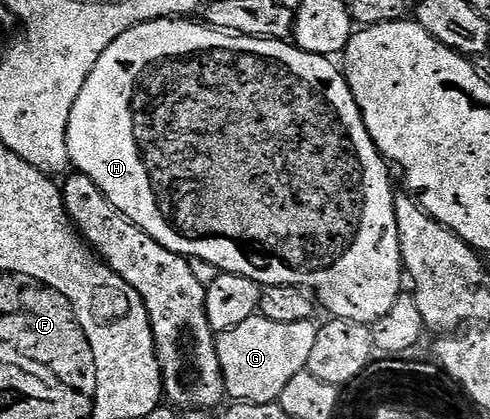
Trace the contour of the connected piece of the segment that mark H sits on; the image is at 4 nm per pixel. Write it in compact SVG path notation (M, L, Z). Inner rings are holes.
M162 18L161 20L146 22L140 26L129 28L129 32L117 36L117 40L113 40L113 44L109 44L109 48L105 48L105 52L101 52L101 60L97 60L93 72L89 72L89 76L85 80L85 88L81 88L81 96L77 96L77 104L73 104L73 112L69 112L67 147L69 148L70 165L75 166L74 169L78 173L89 176L89 180L93 180L93 184L97 184L97 188L101 188L103 195L130 222L140 226L149 236L153 236L153 240L161 243L166 250L172 250L174 254L182 254L186 259L200 258L201 260L209 260L209 264L216 266L220 272L240 274L246 278L252 278L259 283L260 287L272 286L273 284L301 284L305 288L315 291L318 305L322 309L324 306L331 318L344 318L345 320L368 324L376 323L379 318L383 318L393 308L394 302L398 300L405 286L405 271L401 260L401 248L397 236L397 216L395 215L396 191L391 190L391 174L387 171L389 169L388 163L373 144L373 140L365 128L363 117L357 108L357 100L353 100L353 92L347 87L344 71L340 67L338 70L331 63L334 61L330 57L322 54L310 54L302 50L300 46L294 45L287 40L278 42L272 38L245 38L242 34L212 30L210 26L196 22L187 18Z

